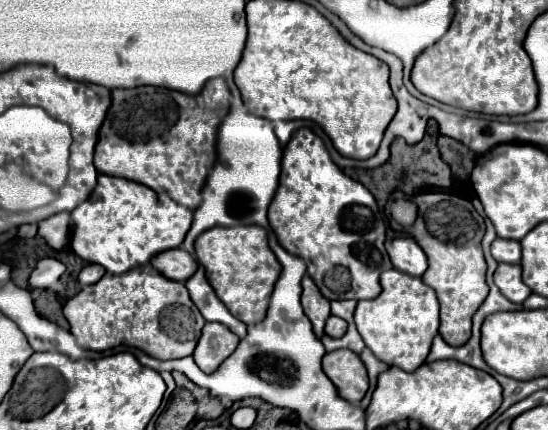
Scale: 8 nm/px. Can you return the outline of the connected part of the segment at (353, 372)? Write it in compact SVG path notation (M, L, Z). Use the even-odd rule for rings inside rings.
M349 349L327 353L323 357L323 371L333 381L339 395L349 403L359 403L365 397L369 389L369 379L367 369L357 353Z

